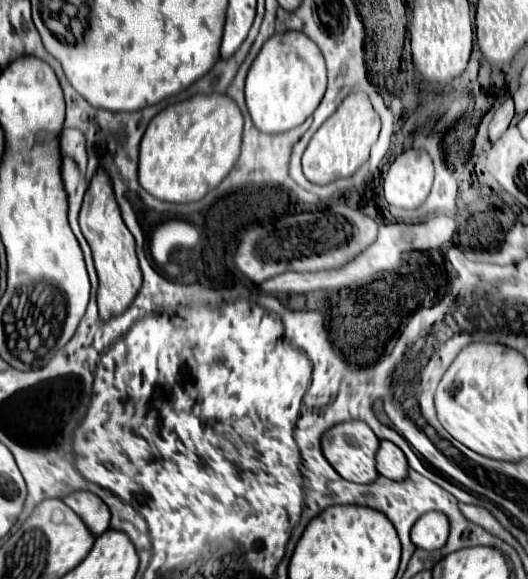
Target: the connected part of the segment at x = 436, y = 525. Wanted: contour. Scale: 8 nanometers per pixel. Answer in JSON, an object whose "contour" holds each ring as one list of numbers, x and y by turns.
{"contour":[[427,512,411,528,411,542,423,550,441,550,449,536,447,516,441,512]]}

